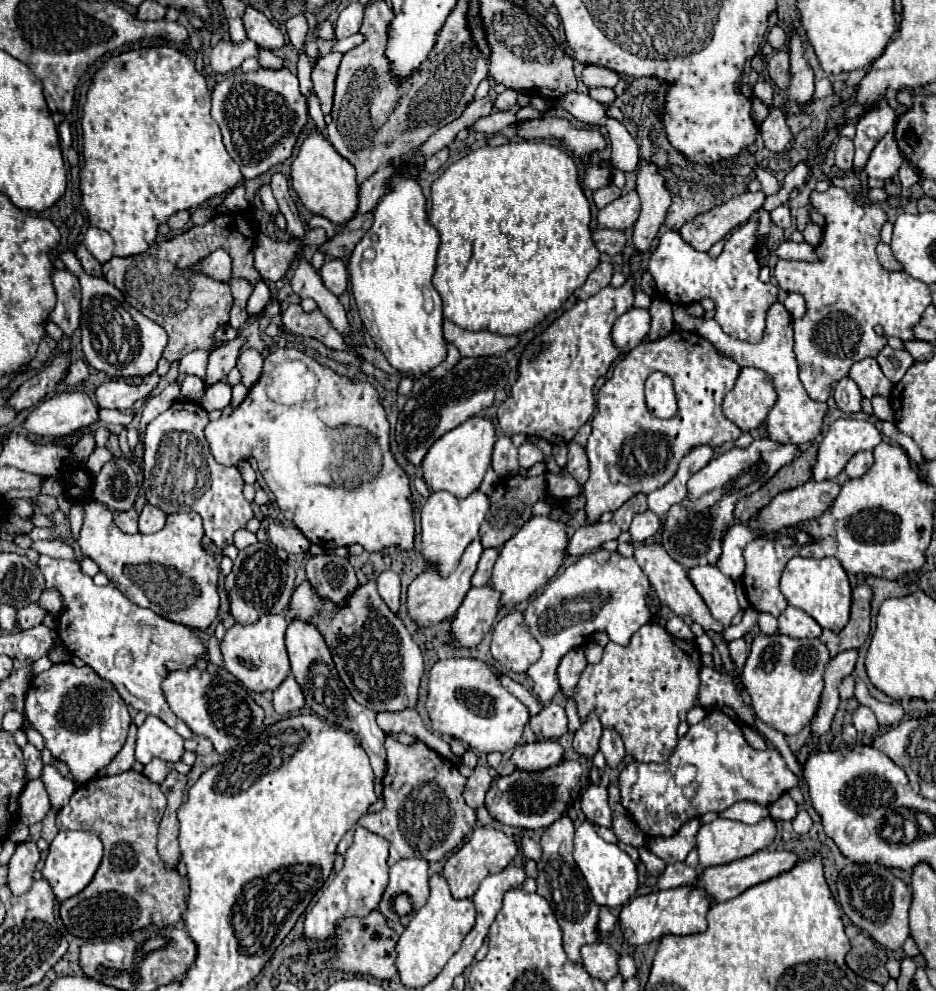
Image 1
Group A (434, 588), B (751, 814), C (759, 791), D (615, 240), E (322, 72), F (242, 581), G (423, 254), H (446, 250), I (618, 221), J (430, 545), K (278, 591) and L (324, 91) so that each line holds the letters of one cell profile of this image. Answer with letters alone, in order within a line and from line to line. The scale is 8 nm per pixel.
A
B
C
D
E L
F K
G
H
I
J

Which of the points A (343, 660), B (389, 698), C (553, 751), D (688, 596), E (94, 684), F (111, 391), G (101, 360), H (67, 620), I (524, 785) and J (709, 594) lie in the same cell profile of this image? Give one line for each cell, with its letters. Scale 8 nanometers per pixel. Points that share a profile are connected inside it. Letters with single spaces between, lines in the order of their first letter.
A B
C
D
E
F
G
H
I
J

